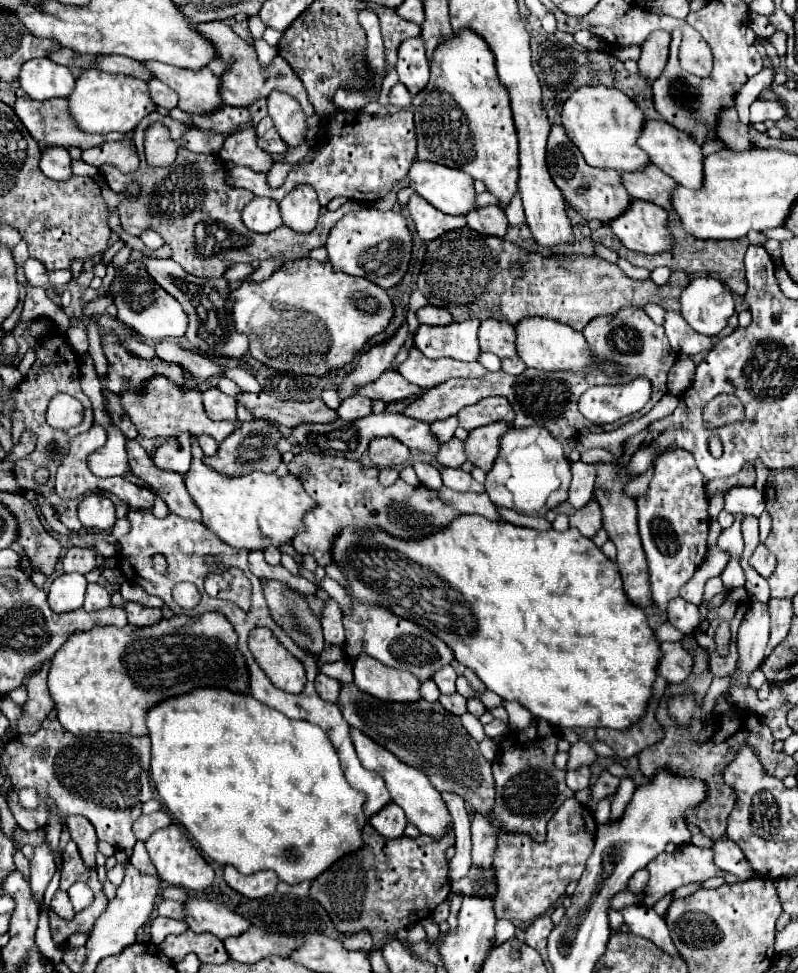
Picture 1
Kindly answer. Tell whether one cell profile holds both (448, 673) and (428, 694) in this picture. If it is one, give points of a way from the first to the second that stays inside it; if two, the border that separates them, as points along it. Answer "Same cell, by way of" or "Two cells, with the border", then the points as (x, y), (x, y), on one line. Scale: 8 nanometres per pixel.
Two cells, with the border (433, 678), (433, 681), (437, 684), (437, 687), (439, 688), (439, 691), (442, 694)

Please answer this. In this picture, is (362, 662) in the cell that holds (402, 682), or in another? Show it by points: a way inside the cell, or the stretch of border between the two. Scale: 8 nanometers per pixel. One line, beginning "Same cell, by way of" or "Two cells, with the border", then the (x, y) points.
Same cell, by way of (383, 671)

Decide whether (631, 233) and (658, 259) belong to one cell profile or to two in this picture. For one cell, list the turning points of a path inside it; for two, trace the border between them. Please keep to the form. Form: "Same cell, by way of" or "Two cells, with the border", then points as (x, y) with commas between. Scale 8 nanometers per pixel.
Two cells, with the border (608, 224), (610, 232), (613, 232), (614, 236), (617, 236), (617, 239), (627, 249), (637, 253), (655, 254), (665, 252), (672, 247), (672, 241)

